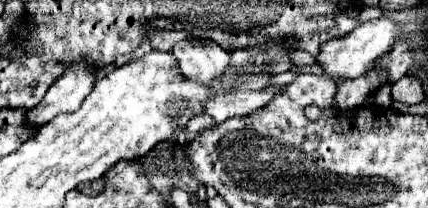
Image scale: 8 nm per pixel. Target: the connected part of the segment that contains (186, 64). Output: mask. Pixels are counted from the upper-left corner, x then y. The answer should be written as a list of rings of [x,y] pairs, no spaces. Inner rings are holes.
[[[208,41],[206,45],[178,43],[172,53],[178,59],[184,77],[200,81],[204,85],[220,81],[230,67],[230,55],[212,41]]]

